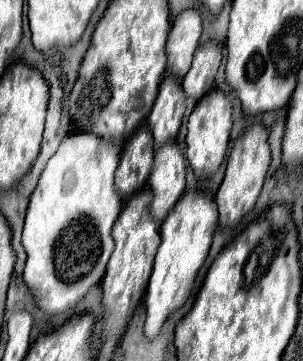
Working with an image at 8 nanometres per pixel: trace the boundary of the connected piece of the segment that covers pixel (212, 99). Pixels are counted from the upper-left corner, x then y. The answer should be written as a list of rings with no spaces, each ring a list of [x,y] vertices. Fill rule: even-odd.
[[[211,90],[201,98],[187,122],[187,160],[197,176],[213,176],[225,160],[231,132],[231,100],[221,90]]]

